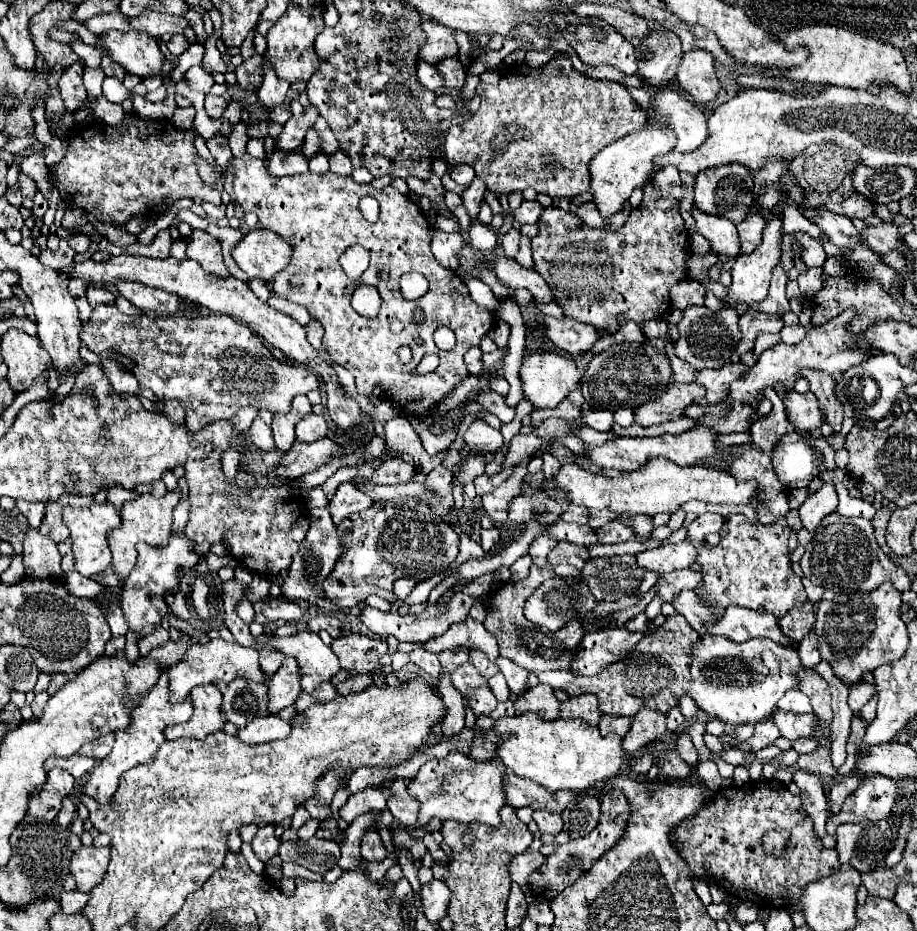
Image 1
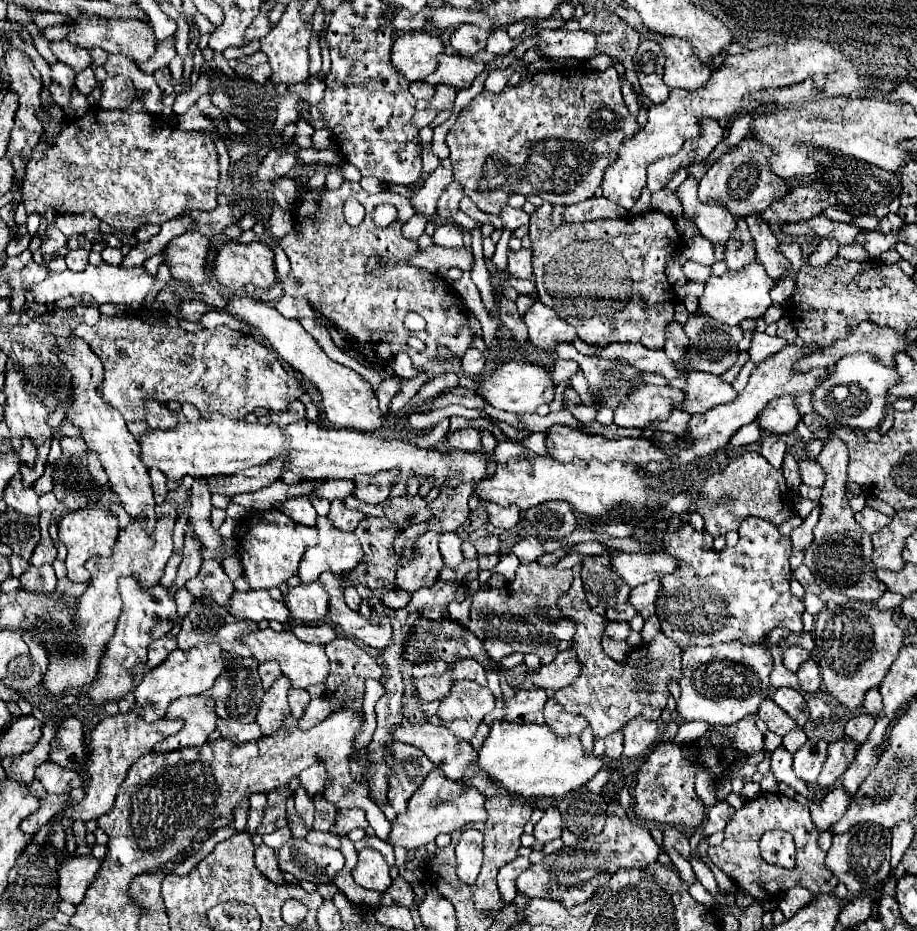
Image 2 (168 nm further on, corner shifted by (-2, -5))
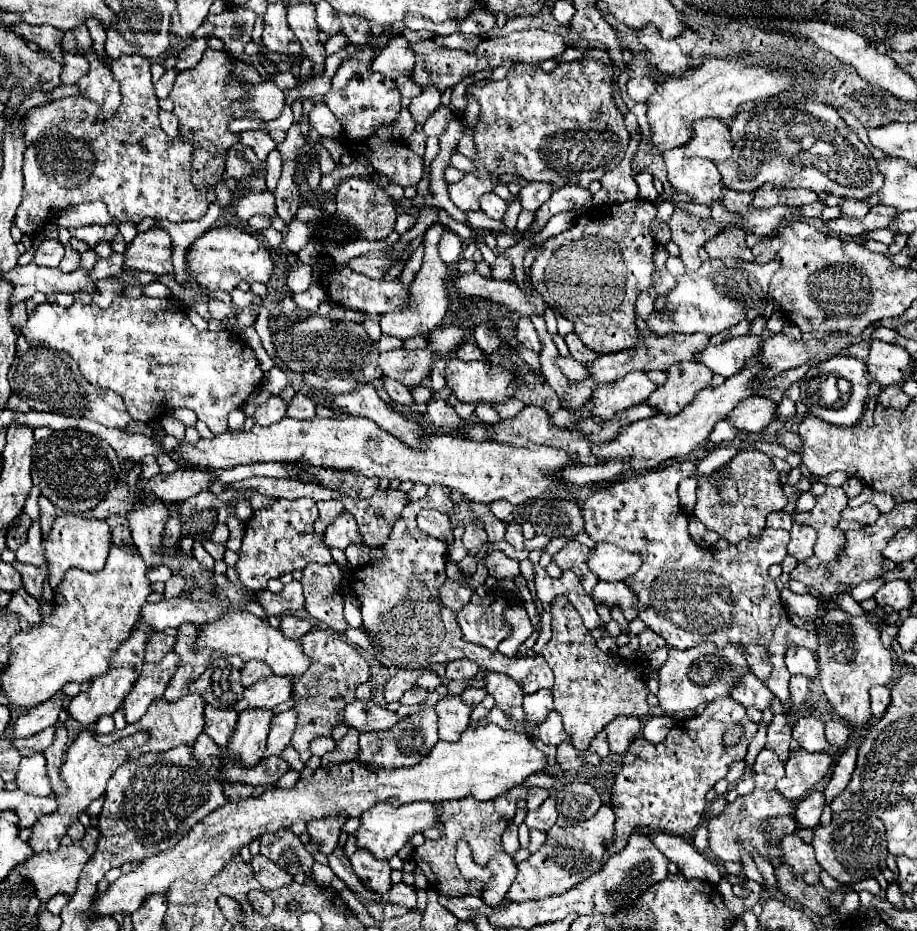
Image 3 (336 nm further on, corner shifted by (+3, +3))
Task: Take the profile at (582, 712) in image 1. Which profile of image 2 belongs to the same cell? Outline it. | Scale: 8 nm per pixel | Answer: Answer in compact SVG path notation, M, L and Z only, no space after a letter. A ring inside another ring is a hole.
M553 698L547 700L547 704L545 704L545 724L557 736L579 736L585 746L585 754L593 752L593 732L589 728L589 722L583 716L569 714Z

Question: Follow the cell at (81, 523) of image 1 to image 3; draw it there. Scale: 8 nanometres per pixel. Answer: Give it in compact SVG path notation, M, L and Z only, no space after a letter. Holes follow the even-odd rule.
M60 514L56 518L54 528L50 530L48 538L44 538L46 562L50 566L50 586L56 590L56 586L64 578L66 570L72 566L78 566L88 572L102 570L104 562L108 558L110 544L112 544L112 536L110 536L110 526L106 520L84 518L84 516L76 516L76 514Z

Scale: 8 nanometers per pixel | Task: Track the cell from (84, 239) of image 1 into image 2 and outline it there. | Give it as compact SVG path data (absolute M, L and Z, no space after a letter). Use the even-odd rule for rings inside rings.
M79 248L79 250L71 250L71 252L65 256L67 268L73 270L73 272L81 272L81 270L85 270L85 266L87 266L87 256L89 256L89 252L83 250L83 248Z

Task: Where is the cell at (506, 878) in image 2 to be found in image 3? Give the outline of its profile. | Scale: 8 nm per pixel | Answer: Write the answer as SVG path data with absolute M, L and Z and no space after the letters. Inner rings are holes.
M506 852L496 854L496 858L492 858L492 862L488 862L488 866L484 868L484 874L482 874L482 882L486 884L484 892L482 892L482 900L488 902L490 906L502 902L506 892L510 890L510 884L514 882L514 878L516 878L516 862L514 862L514 858L510 854L506 854Z

